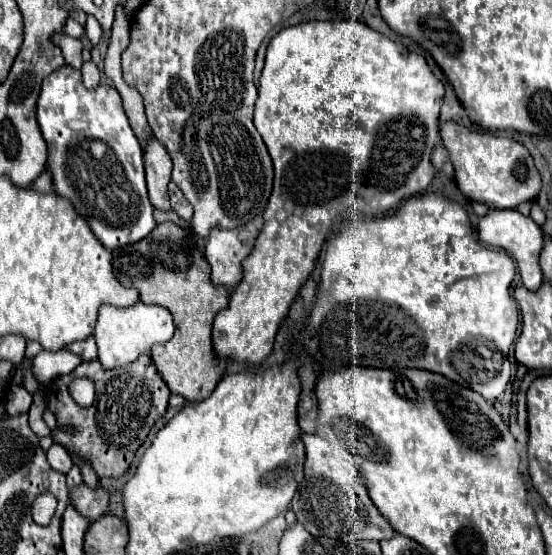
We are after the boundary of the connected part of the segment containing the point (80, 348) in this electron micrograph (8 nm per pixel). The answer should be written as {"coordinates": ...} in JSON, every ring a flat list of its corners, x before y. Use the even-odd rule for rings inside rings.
{"coordinates":[[93,335,87,337,87,339,83,339,83,341,69,343,67,349,73,351,73,353,77,353,77,355,81,355,85,361,91,361,91,359,97,357,97,345,95,345,95,337]]}

